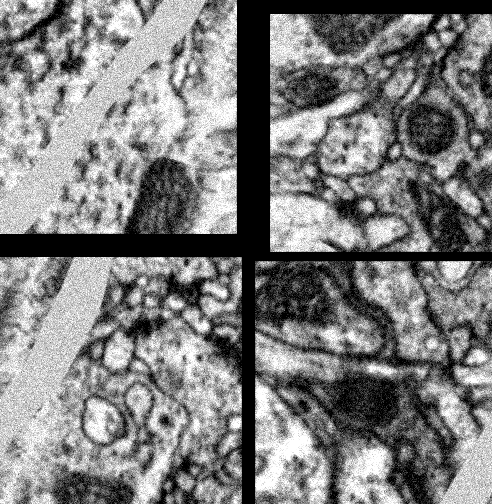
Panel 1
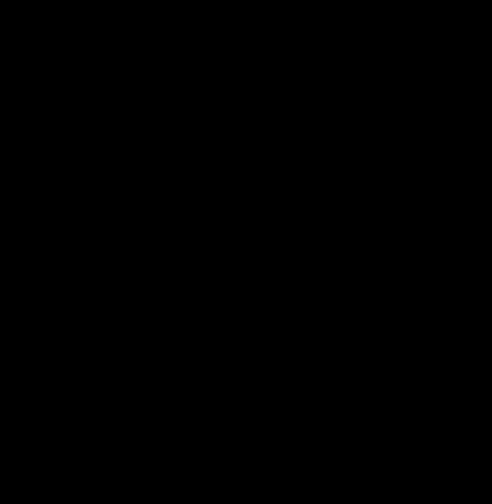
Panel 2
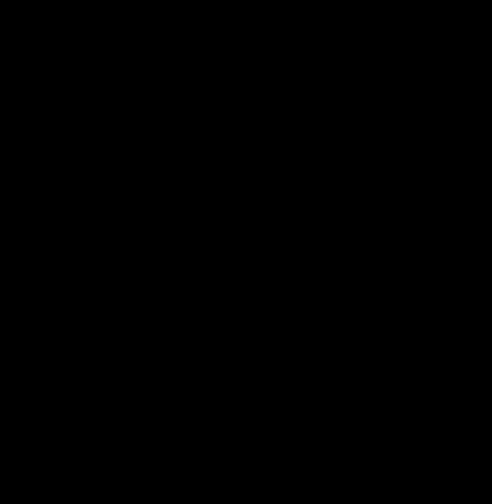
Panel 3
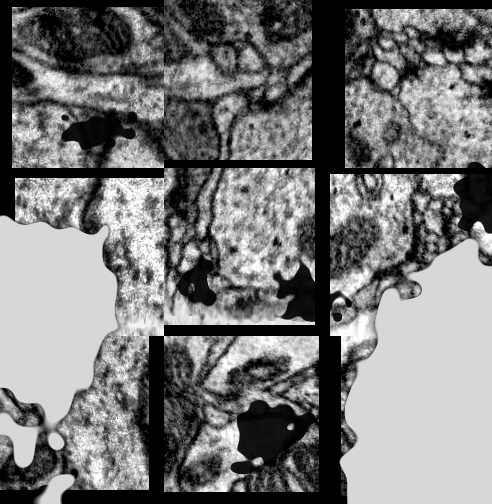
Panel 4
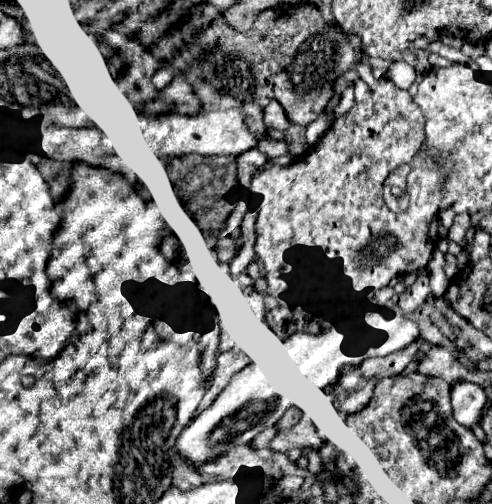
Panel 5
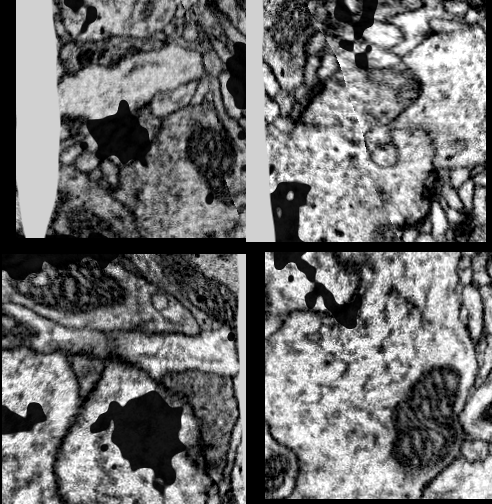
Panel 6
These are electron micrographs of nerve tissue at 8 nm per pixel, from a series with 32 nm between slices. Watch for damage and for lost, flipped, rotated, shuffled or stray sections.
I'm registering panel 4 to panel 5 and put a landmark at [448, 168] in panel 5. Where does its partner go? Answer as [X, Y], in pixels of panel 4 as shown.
[430, 160]

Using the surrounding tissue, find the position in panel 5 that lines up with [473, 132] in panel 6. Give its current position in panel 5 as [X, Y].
[471, 177]

